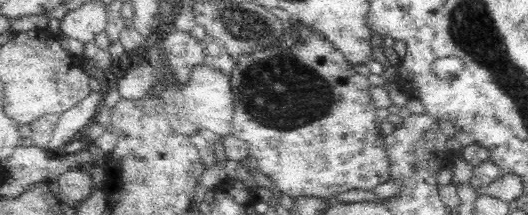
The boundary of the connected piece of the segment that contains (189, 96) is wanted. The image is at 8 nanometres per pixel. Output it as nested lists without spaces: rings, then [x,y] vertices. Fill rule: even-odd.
[[[205,65],[195,66],[192,69],[189,83],[181,89],[181,92],[184,97],[184,110],[189,121],[197,124],[198,127],[211,129],[221,137],[231,134],[234,101],[229,74]]]

